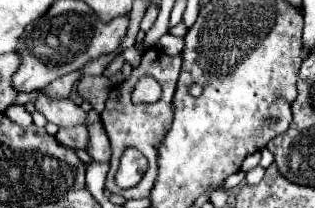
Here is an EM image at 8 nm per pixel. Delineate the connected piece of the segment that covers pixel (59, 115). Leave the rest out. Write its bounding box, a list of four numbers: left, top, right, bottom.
[33,93,85,127]

